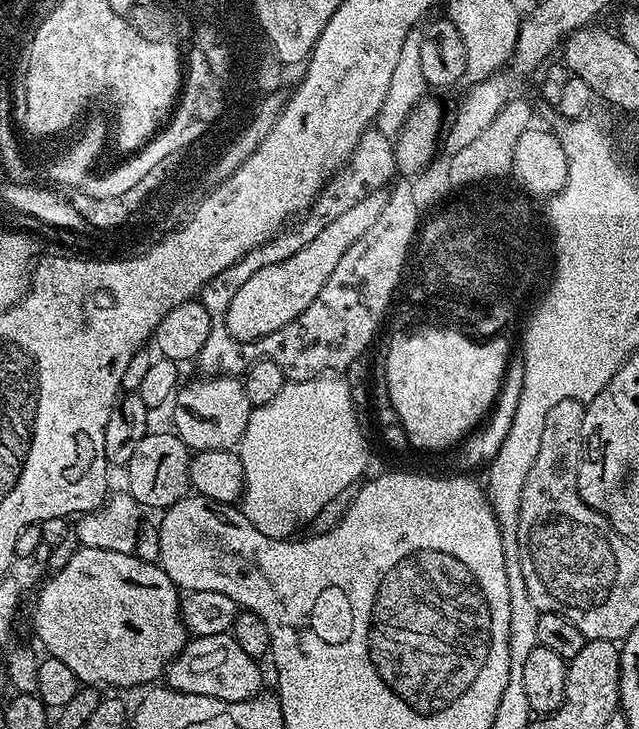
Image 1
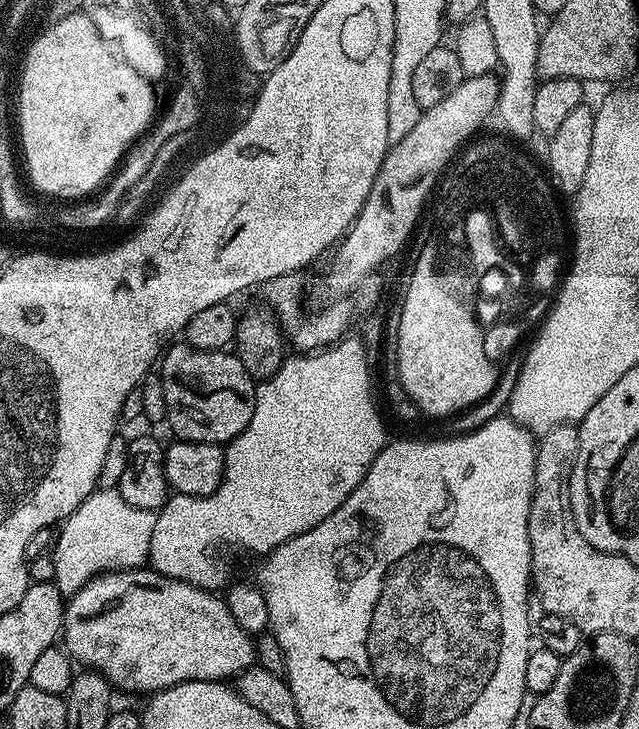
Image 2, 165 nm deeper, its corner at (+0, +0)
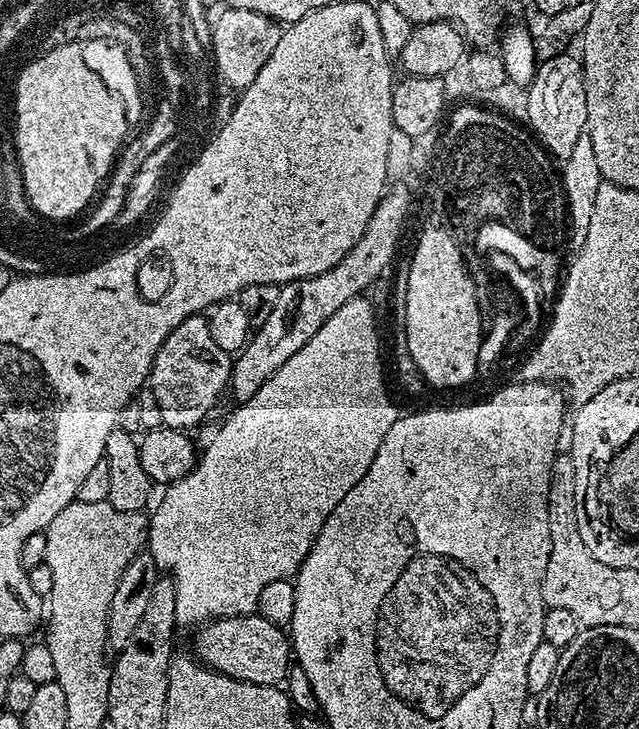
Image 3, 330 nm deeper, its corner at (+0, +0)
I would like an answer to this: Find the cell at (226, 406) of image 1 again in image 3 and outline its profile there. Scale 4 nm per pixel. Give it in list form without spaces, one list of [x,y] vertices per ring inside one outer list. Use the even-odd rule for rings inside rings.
[[[207,315],[191,316],[184,322],[178,322],[178,326],[170,330],[170,338],[162,342],[146,381],[147,387],[152,389],[154,399],[158,401],[158,410],[162,410],[163,427],[192,430],[195,424],[202,423],[215,410],[220,395],[229,391],[232,383],[232,362],[233,357],[229,352],[222,350],[222,346],[218,346],[218,342],[210,338]]]

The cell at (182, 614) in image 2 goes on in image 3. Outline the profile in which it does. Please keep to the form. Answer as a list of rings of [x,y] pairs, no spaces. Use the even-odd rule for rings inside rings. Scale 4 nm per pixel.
[[[258,614],[222,617],[208,621],[197,632],[194,656],[204,667],[251,684],[276,686],[287,679],[294,653],[289,633],[274,622],[266,622]]]

